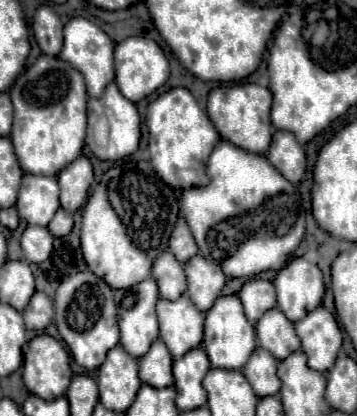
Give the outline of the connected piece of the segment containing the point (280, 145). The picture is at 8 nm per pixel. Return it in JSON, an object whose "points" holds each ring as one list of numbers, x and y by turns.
{"points":[[277,130,273,134,273,142,271,142,271,148,267,152,267,160,281,174,285,174,285,178,289,178,289,182,299,184,303,180,303,174,307,168,305,152,299,146,299,142,293,138,293,134]]}

